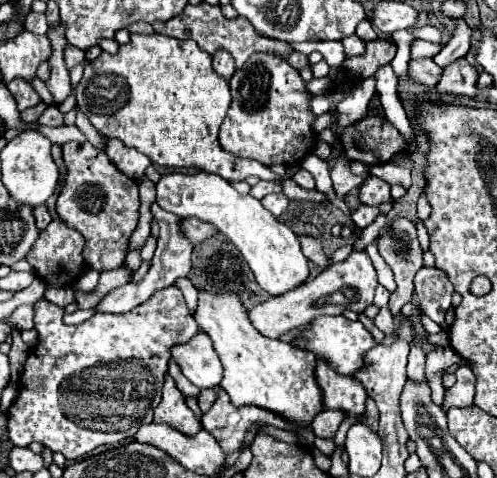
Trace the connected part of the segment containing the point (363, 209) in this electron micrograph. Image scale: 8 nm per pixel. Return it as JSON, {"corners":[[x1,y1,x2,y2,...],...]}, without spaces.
{"corners":[[360,206,354,214,352,214,352,220,354,220,354,224,358,226,358,228,366,228,366,226,370,226,372,222,374,222,374,218,378,216,378,208,374,208,374,206]]}

